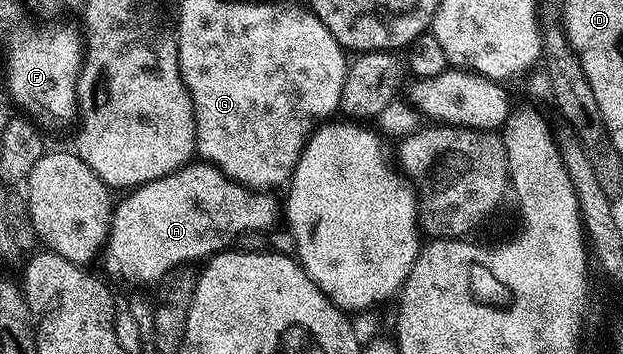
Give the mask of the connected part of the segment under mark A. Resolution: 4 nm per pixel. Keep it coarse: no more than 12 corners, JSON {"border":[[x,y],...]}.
{"border":[[191,162],[115,203],[106,264],[153,285],[279,223]]}

